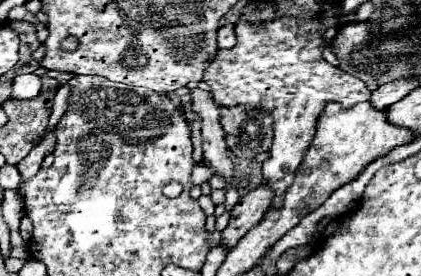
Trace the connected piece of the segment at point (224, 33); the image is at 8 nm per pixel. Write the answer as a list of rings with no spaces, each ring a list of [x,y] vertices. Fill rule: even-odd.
[[[226,25],[218,31],[218,49],[228,49],[236,45],[236,33],[232,29],[234,25]]]

